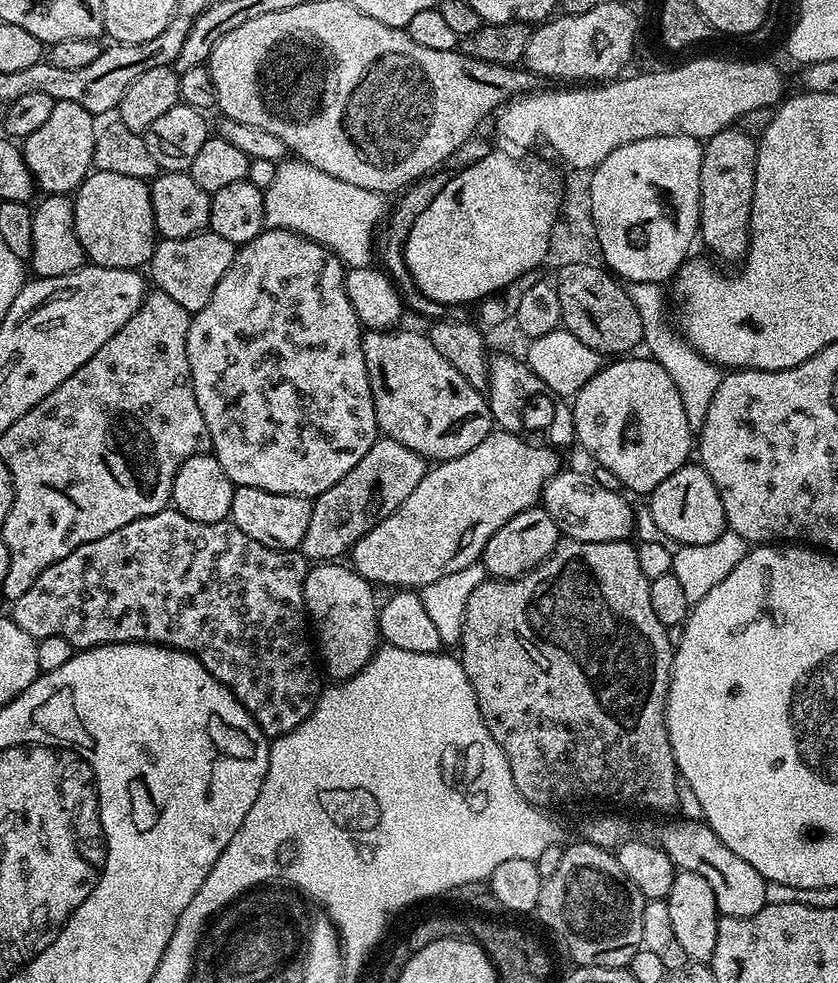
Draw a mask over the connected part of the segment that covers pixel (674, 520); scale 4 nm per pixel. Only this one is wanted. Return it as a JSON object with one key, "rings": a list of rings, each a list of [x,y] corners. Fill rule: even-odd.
{"rings":[[[689,462],[674,470],[674,474],[666,478],[666,482],[662,482],[652,491],[650,500],[652,520],[661,532],[657,533],[669,541],[677,540],[677,545],[702,546],[706,542],[714,542],[714,538],[726,531],[722,498],[714,482],[710,482],[710,474],[706,474],[706,470],[699,463]]]}

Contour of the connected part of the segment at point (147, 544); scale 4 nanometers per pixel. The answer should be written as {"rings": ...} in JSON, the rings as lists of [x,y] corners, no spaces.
{"rings":[[[165,510],[138,518],[130,526],[106,534],[106,538],[86,542],[42,570],[34,578],[34,586],[22,598],[11,601],[10,618],[35,641],[66,638],[76,650],[139,642],[162,644],[197,656],[202,666],[230,689],[265,736],[275,738],[306,722],[322,691],[304,606],[304,579],[309,567],[303,552],[279,552],[262,546],[231,522],[190,522],[178,511]]]}

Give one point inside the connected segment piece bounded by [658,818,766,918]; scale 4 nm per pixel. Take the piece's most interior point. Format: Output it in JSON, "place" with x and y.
{"place":[739,890]}

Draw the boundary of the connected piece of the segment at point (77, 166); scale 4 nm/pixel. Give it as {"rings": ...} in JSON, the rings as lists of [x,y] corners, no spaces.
{"rings":[[[57,100],[54,110],[50,110],[50,118],[46,118],[44,125],[38,126],[38,130],[34,130],[34,134],[23,137],[24,161],[30,170],[35,187],[39,191],[41,188],[41,193],[53,196],[75,193],[81,182],[88,177],[88,173],[93,171],[92,159],[94,158],[94,146],[98,135],[96,120],[97,117],[90,110],[86,110],[86,106],[78,106],[78,102]]]}

